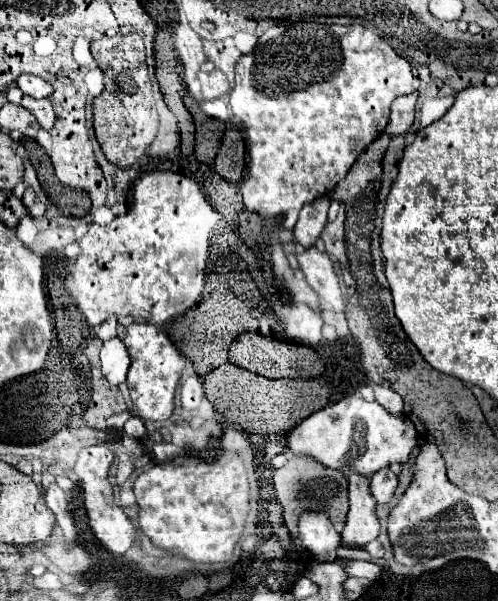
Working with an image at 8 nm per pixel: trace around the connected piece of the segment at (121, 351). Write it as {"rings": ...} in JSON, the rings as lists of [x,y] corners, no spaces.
{"rings":[[[111,337],[111,339],[103,341],[101,367],[103,367],[103,375],[109,383],[121,385],[127,379],[129,363],[131,363],[129,353],[119,337]]]}

